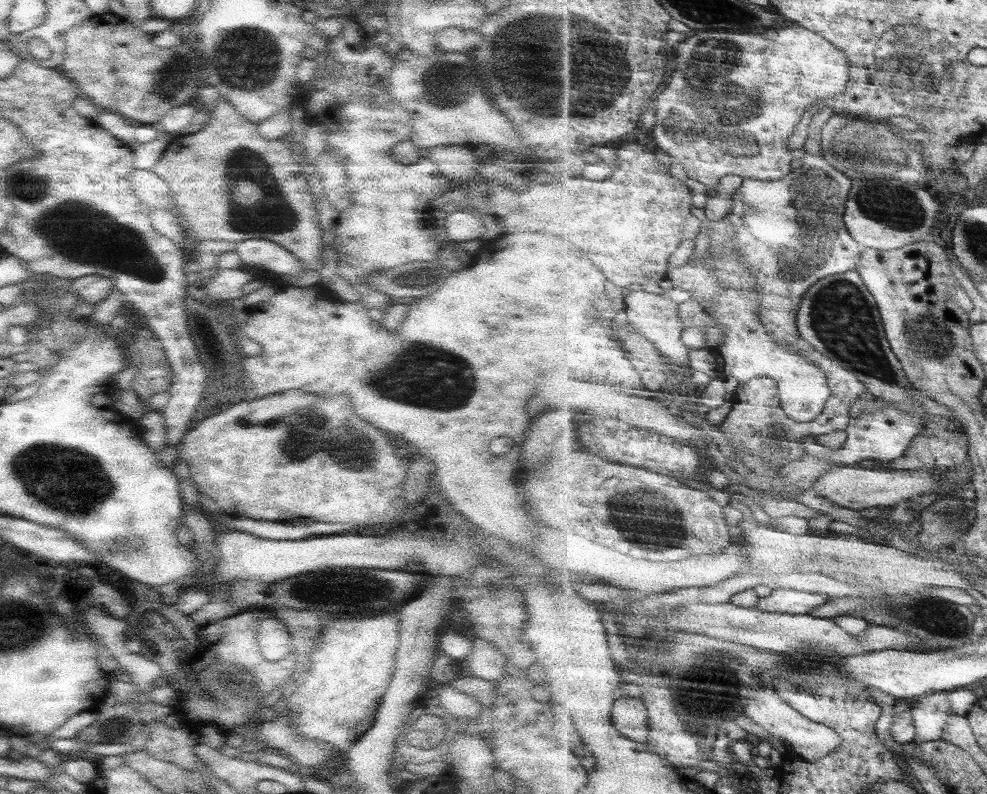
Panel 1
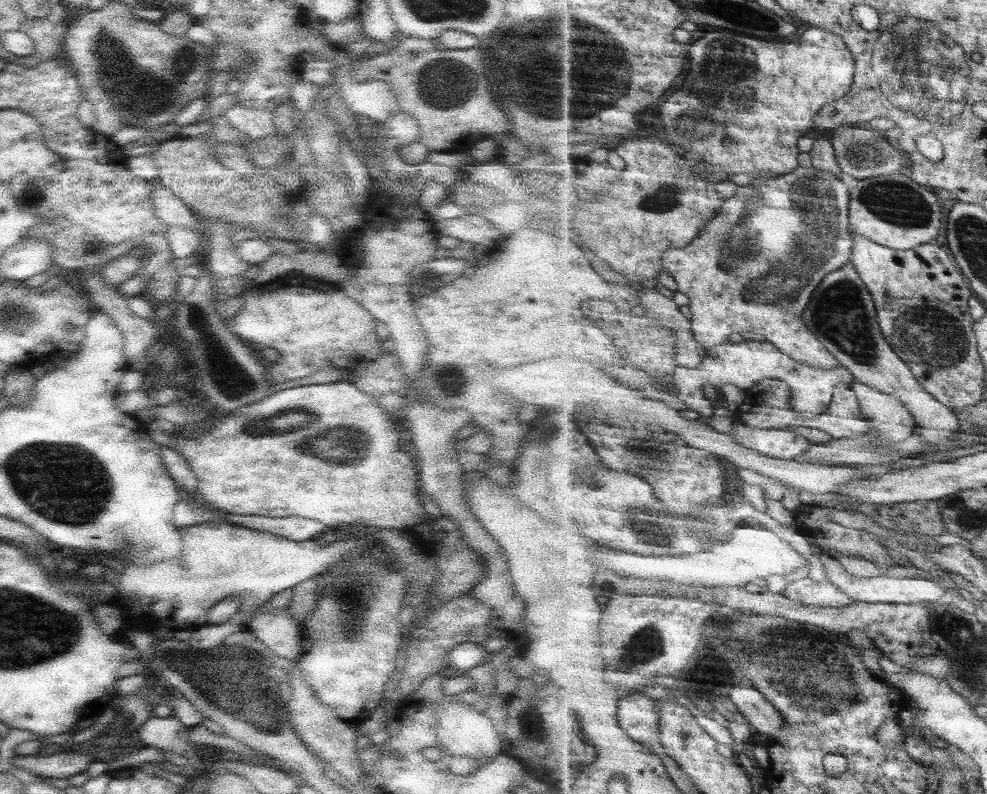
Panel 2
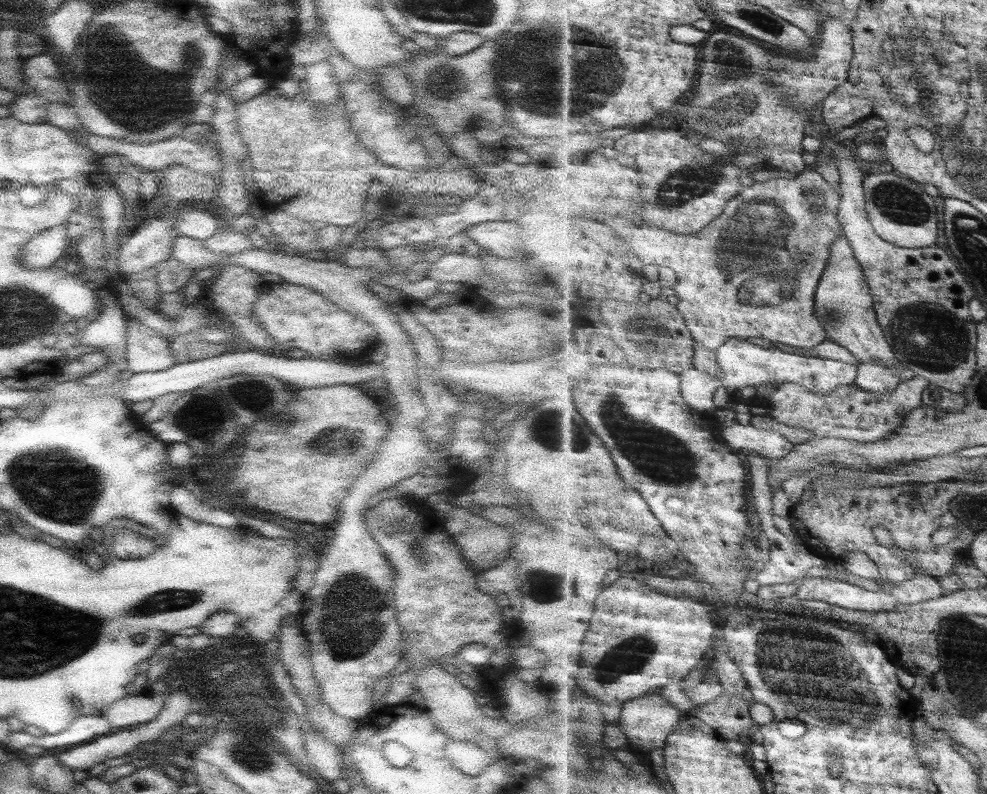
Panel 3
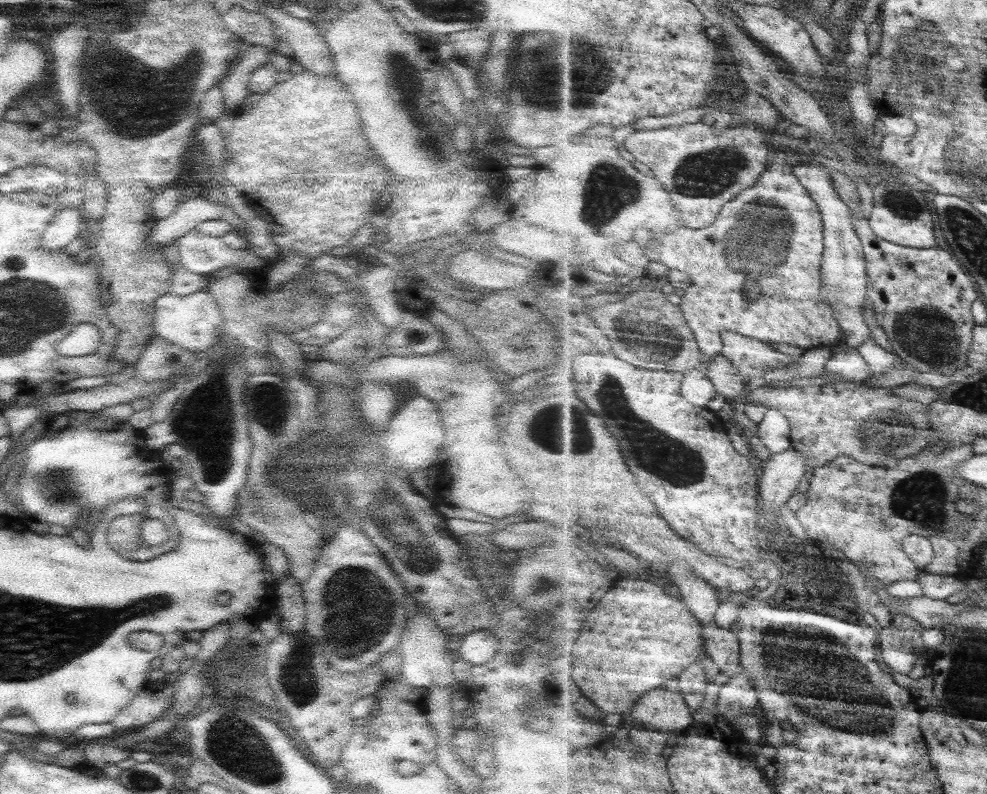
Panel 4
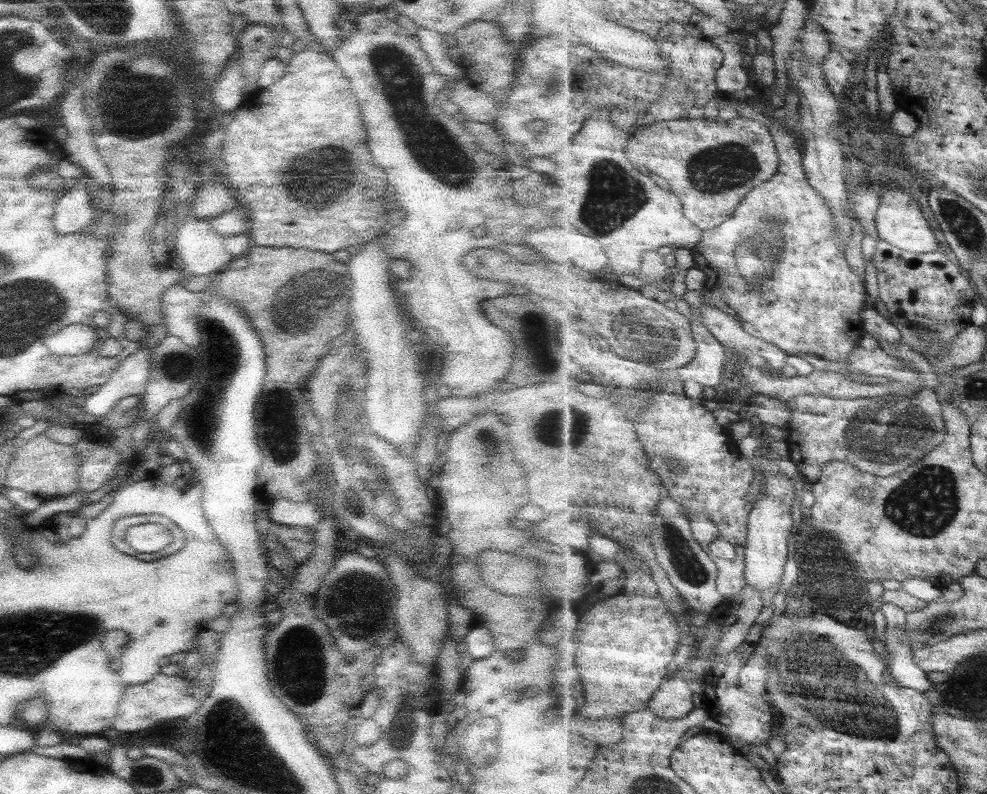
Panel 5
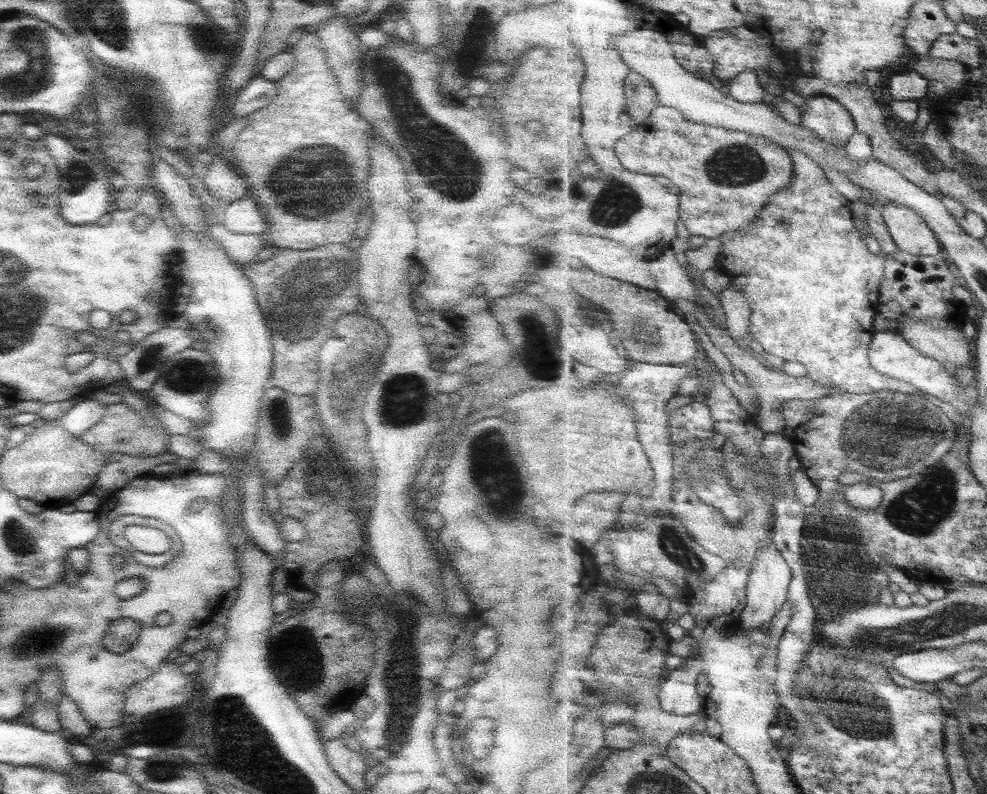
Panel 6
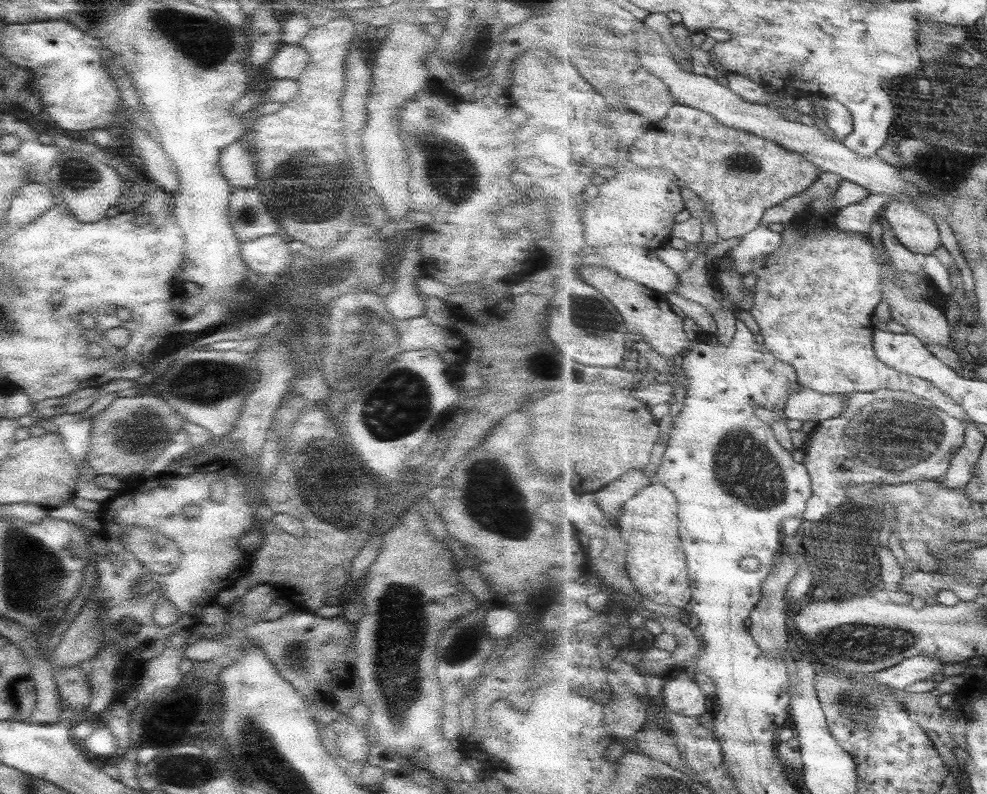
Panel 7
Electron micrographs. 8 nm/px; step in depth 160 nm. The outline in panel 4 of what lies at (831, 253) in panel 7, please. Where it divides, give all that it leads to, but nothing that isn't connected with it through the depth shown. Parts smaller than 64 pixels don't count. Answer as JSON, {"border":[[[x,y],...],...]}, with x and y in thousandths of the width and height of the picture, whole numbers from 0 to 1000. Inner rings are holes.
{"border":[[[798,188],[785,189],[782,203],[768,229],[737,256],[720,285],[659,293],[659,307],[653,311],[656,326],[674,334],[677,340],[694,343],[700,350],[700,360],[694,365],[688,388],[691,388],[696,409],[711,441],[711,458],[707,465],[711,474],[719,451],[732,446],[732,419],[735,417],[777,432],[794,431],[816,442],[856,432],[854,414],[850,412],[842,384],[832,373],[837,315],[833,268],[819,237],[802,215],[802,209],[795,200],[798,195]]]}

